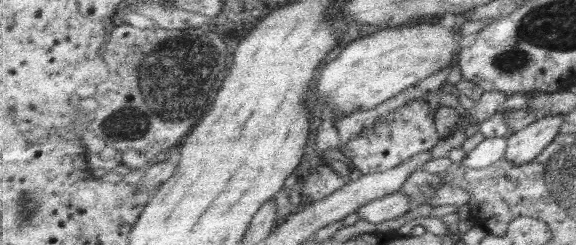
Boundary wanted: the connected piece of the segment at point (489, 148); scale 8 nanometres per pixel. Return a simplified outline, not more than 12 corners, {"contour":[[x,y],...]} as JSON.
{"contour":[[484,138],[458,166],[485,168],[506,156],[509,138]]}

